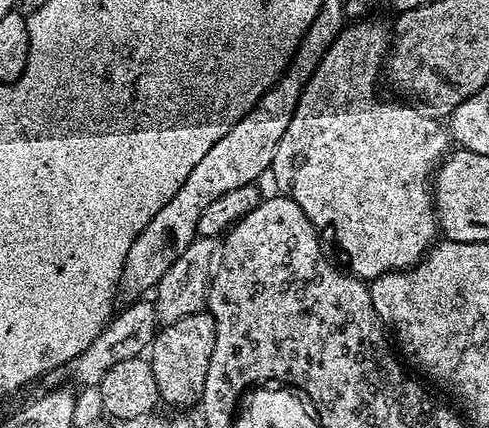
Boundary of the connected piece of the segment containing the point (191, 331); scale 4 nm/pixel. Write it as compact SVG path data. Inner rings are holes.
M206 311L185 315L185 319L177 319L177 323L169 323L156 332L155 340L149 346L149 360L153 367L153 379L157 379L159 399L164 406L176 405L183 409L202 398L214 342L215 324Z

